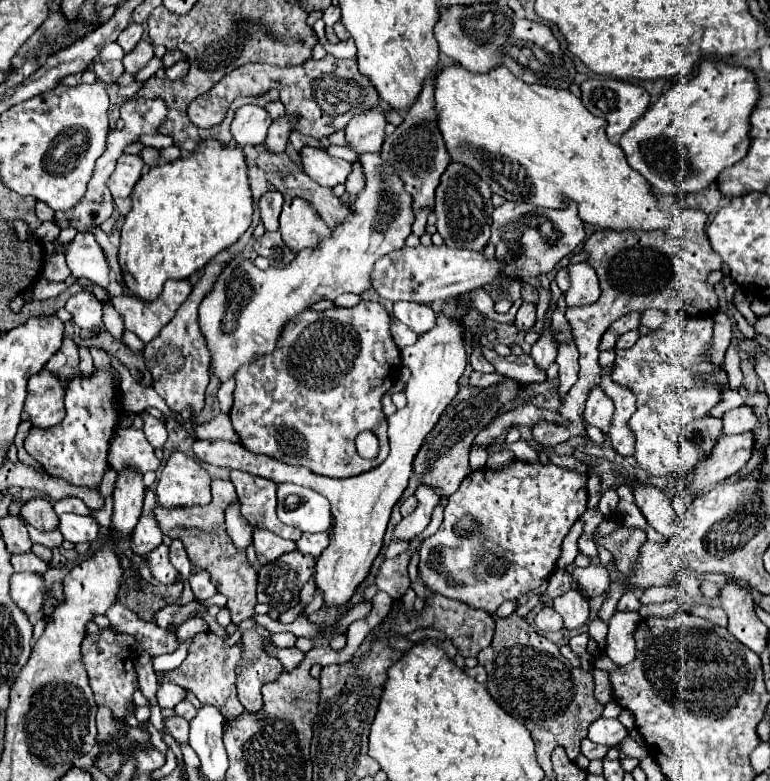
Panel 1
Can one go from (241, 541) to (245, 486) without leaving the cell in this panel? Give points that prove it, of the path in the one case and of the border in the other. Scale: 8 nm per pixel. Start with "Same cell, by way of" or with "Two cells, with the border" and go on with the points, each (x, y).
Two cells, with the border (238, 502), (240, 504), (240, 513), (242, 513), (243, 518), (246, 519), (246, 521), (249, 523), (249, 526), (253, 528)

